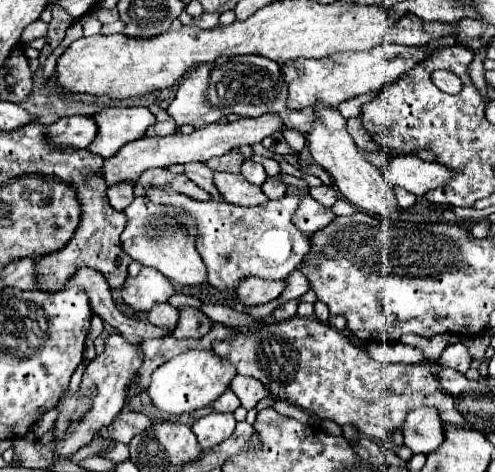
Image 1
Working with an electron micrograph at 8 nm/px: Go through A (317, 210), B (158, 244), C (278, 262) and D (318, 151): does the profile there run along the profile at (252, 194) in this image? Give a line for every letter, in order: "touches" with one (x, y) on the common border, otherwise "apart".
A: apart
B: apart
C: touches (244, 206)
D: apart

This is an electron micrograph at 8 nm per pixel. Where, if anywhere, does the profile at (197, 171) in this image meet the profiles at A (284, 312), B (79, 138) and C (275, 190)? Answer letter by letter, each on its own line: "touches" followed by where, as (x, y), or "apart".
A: apart
B: apart
C: apart

